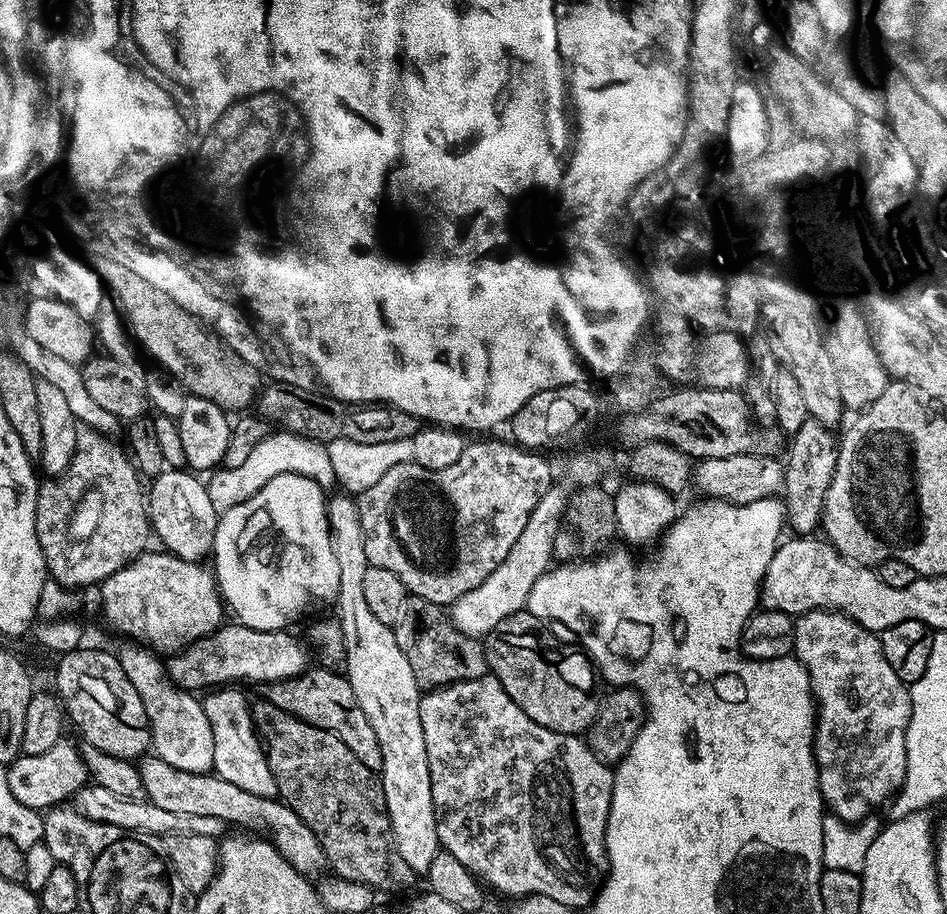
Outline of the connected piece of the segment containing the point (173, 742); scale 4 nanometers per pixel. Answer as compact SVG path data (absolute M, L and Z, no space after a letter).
M126 642L116 655L142 702L153 755L166 764L186 773L207 775L213 764L213 732L206 718L203 703L189 691L177 688L170 682L163 663L155 653L134 642Z

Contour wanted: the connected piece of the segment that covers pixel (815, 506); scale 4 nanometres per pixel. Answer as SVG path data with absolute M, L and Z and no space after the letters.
M805 419L801 428L790 436L782 452L782 516L787 527L789 524L796 534L808 534L815 524L817 527L821 521L824 497L832 486L832 476L836 470L836 449L833 446L833 437L831 440L827 432L825 425L819 420Z

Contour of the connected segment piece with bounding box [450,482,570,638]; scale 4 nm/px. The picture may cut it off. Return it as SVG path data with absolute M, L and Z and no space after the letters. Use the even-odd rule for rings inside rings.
M559 482L549 484L548 489L540 495L538 506L534 506L530 518L526 518L526 526L522 526L522 534L518 534L518 540L506 554L506 558L502 558L499 566L481 584L474 586L472 590L466 590L466 594L454 601L450 606L450 623L459 632L485 638L498 622L502 622L504 616L527 605L528 594L534 582L553 563L552 538L565 515L569 495L569 489L564 489Z

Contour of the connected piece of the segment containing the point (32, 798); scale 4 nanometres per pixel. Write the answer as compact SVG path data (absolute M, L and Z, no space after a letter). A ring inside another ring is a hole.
M61 738L48 750L40 754L30 754L29 756L20 754L7 765L10 791L23 806L28 806L37 810L51 810L65 802L71 801L76 792L89 783L90 777L86 766L83 764L81 749L75 748L67 738Z

